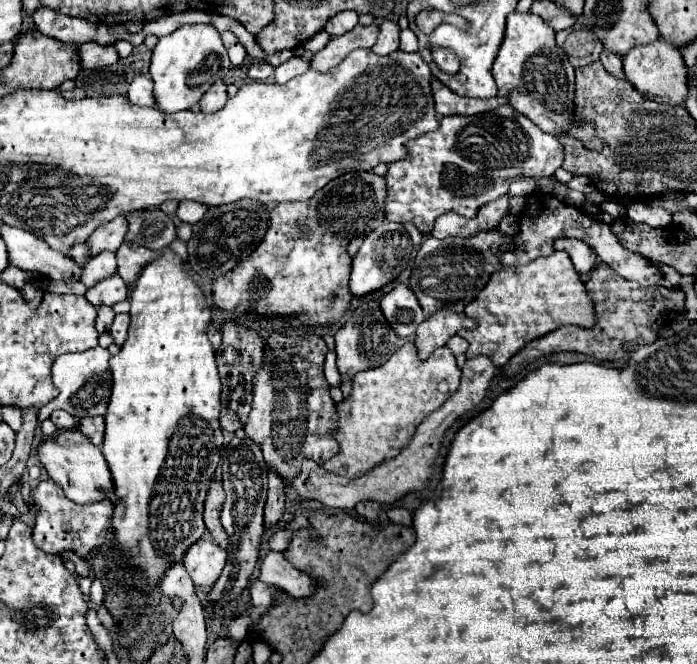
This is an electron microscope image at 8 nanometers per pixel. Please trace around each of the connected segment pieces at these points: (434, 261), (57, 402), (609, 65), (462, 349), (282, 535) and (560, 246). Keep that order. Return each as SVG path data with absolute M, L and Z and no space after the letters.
M482 231L474 237L462 239L462 237L426 237L424 243L418 249L412 277L410 277L410 289L414 291L424 315L432 315L440 309L452 309L456 313L462 313L464 307L478 295L480 289L486 287L490 275L500 265L500 251L508 251L510 239L496 233L496 231Z
M94 347L84 353L60 355L52 365L52 381L60 389L60 395L40 409L38 421L48 419L50 413L56 409L64 409L72 417L78 417L78 419L104 415L108 399L110 399L110 387L112 387L112 371L108 363L110 357L112 355L108 353L108 349L102 349L102 347Z
M604 49L604 51L602 51L602 55L600 55L600 63L602 63L602 65L604 65L604 69L606 69L610 75L614 75L616 79L624 79L624 77L626 77L626 75L624 75L622 59L620 59L618 55L610 53L608 49Z
M460 335L452 337L446 345L452 349L452 353L454 353L458 359L462 359L462 357L464 357L464 353L466 353L466 349L468 349L468 341L466 341L466 339L462 339Z
M294 529L276 533L276 535L272 537L272 541L270 541L270 547L272 547L274 551L286 551L286 549L288 549L288 545L290 545L290 541L292 541L292 535L294 535L294 533L296 533Z
M560 237L554 241L554 249L558 251L566 251L576 267L576 271L580 275L590 273L590 269L598 263L598 255L592 253L592 247L588 247L584 241L580 239L572 239L572 237Z

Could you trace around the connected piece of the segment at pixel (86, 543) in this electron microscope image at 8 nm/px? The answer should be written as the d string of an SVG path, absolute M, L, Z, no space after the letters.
M40 481L38 487L34 489L32 495L34 505L40 507L40 513L36 517L36 525L32 529L32 539L34 543L46 551L46 553L56 553L60 555L62 551L72 551L84 559L96 549L100 549L104 543L112 541L110 533L110 517L114 511L114 505L110 499L102 499L92 505L78 505L66 499L62 489L52 481Z

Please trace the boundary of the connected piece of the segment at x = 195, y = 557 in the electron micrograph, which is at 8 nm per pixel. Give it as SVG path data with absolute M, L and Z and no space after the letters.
M200 539L186 551L182 563L196 587L212 587L226 563L226 551L212 541Z

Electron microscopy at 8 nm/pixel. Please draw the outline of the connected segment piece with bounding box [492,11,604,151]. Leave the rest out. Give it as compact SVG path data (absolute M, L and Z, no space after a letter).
M510 13L506 21L506 35L494 61L494 81L498 95L506 97L508 103L542 131L550 135L572 135L582 139L590 149L600 151L602 141L596 137L592 125L572 125L574 121L574 67L570 65L564 51L556 45L556 31L548 27L542 17L532 13Z

